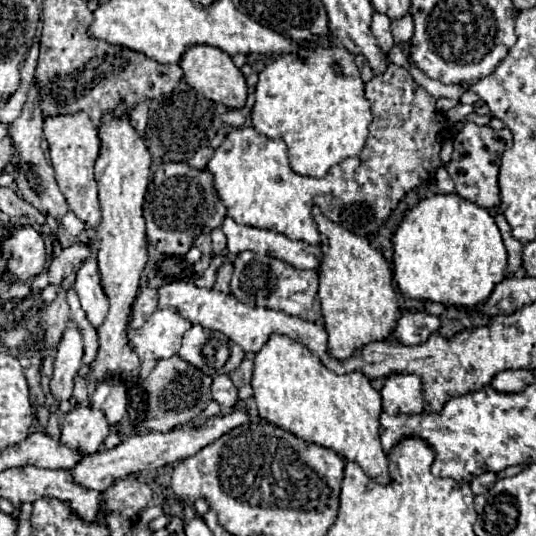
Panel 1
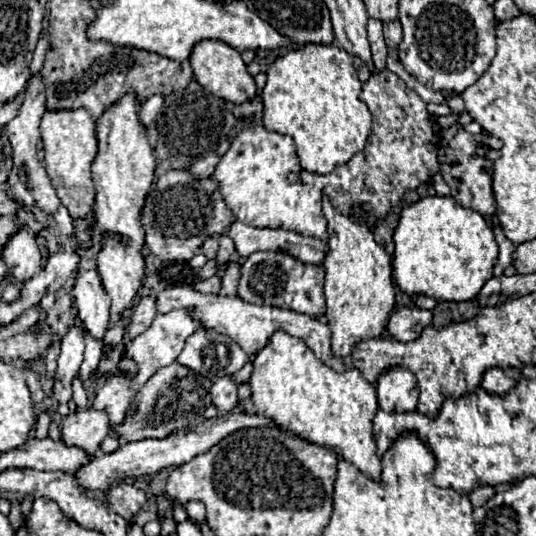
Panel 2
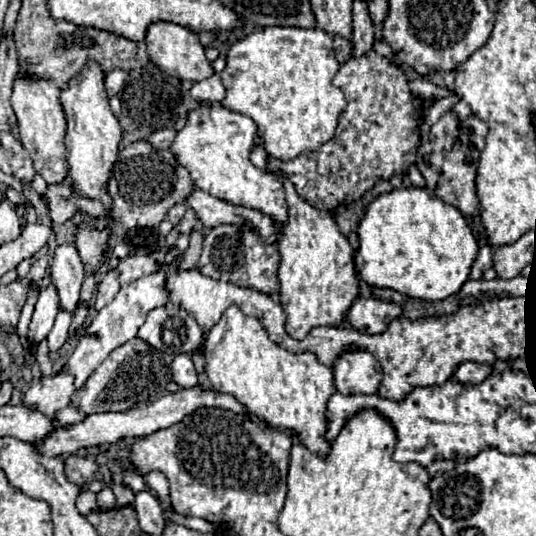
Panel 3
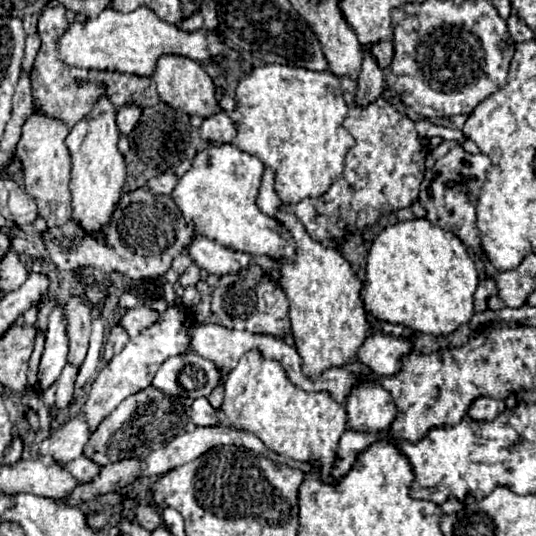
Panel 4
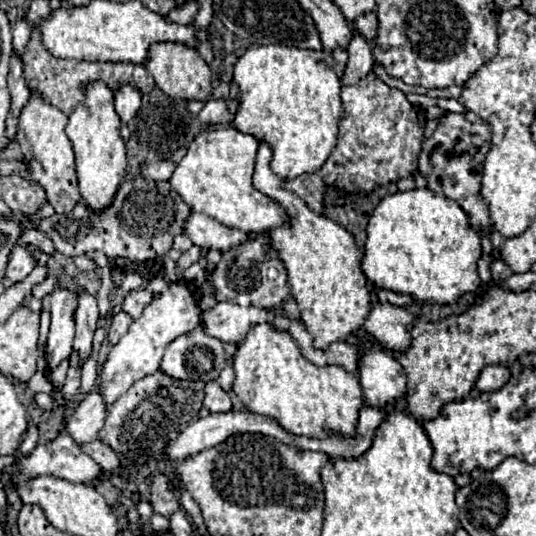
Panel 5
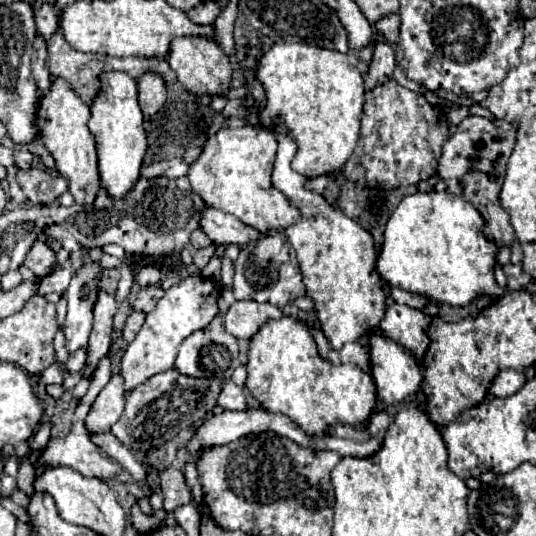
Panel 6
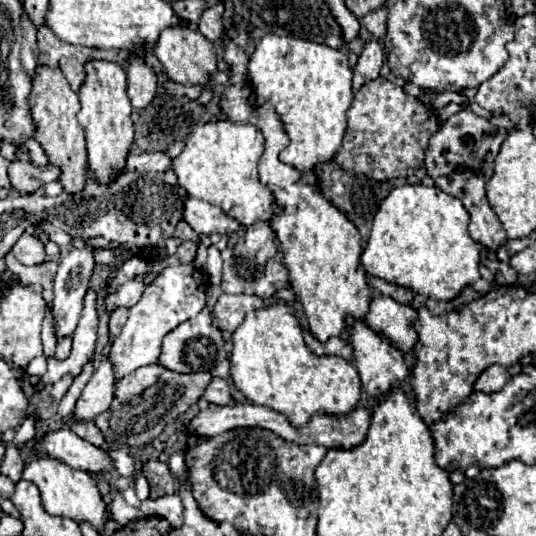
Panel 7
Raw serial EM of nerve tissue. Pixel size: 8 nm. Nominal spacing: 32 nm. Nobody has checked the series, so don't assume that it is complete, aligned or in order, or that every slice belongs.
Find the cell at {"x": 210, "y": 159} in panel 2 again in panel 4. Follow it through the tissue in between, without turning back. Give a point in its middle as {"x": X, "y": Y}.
{"x": 165, "y": 185}

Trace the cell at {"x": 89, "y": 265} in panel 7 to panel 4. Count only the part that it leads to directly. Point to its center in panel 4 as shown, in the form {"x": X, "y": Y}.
{"x": 53, "y": 362}

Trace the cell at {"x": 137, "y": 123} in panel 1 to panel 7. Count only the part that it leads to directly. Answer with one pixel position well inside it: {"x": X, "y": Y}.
{"x": 142, "y": 81}

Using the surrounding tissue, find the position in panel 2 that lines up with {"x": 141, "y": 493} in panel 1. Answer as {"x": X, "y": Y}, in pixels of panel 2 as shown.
{"x": 136, "y": 497}

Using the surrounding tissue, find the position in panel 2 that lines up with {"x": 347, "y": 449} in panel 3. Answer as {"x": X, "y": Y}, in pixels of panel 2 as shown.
{"x": 393, "y": 469}

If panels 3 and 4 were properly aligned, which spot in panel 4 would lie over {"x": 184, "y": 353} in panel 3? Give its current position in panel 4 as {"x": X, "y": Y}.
{"x": 203, "y": 396}

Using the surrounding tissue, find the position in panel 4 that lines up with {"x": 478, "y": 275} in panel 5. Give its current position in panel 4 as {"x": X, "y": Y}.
{"x": 473, "y": 308}

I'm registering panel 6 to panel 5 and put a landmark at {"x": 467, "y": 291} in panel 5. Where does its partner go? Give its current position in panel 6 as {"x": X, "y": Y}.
{"x": 484, "y": 295}

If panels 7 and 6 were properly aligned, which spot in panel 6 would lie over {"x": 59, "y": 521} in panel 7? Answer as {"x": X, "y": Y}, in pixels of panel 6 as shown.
{"x": 75, "y": 530}

